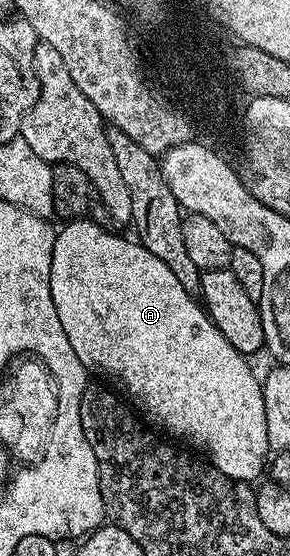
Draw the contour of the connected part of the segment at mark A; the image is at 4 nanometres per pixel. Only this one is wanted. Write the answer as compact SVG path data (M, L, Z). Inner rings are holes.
M71 220L61 226L52 246L50 297L64 336L74 340L82 364L94 364L94 368L114 372L130 388L135 409L147 421L155 420L171 432L171 437L179 436L183 445L199 448L194 450L220 470L220 474L233 480L254 482L262 467L265 464L267 467L272 449L268 442L268 422L264 418L262 380L254 377L251 361L216 330L205 308L180 286L176 274L137 239L125 240L109 232L109 227L91 220Z

